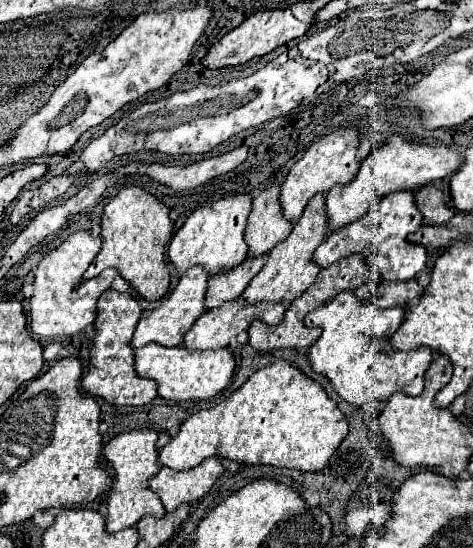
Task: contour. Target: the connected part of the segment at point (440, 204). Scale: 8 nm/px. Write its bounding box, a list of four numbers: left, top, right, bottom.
[413,185,455,225]

